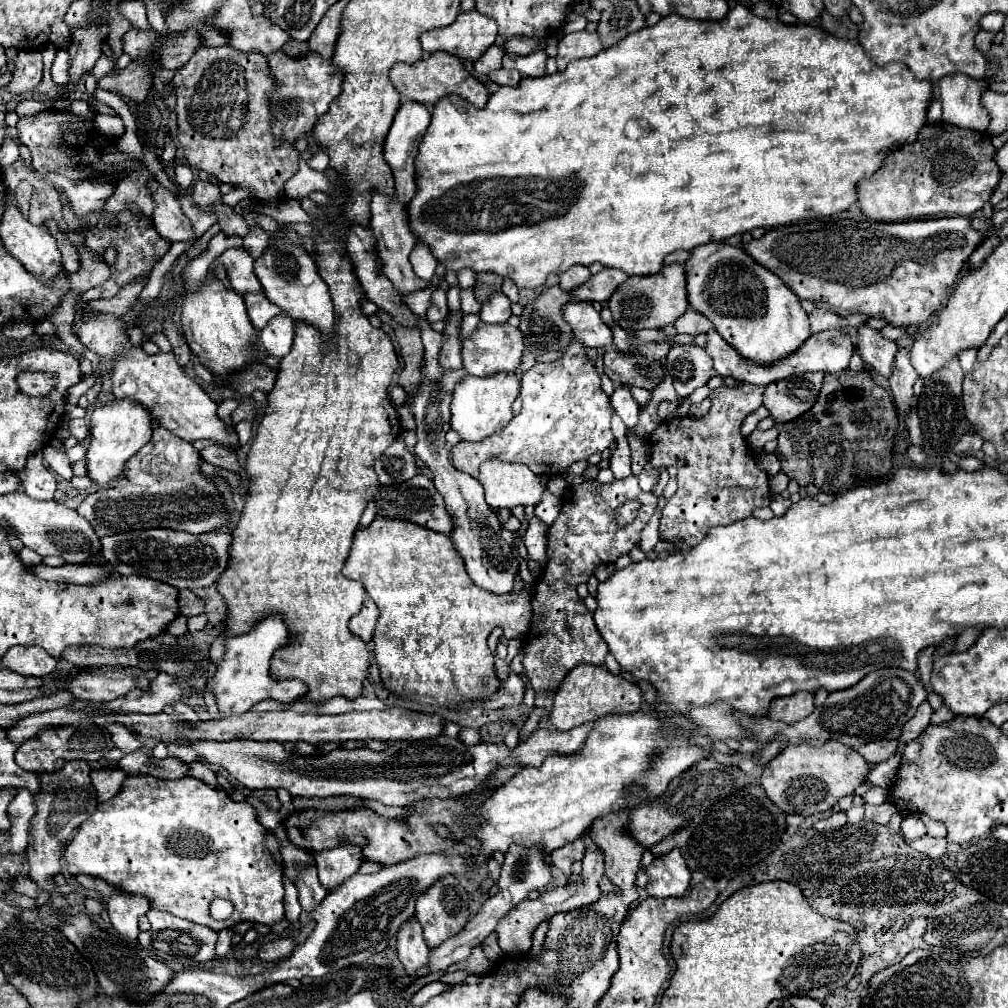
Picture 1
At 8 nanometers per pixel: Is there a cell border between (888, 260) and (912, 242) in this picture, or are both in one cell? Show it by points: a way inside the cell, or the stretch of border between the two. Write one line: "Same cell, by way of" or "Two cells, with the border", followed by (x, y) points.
Same cell, by way of (900, 248)

